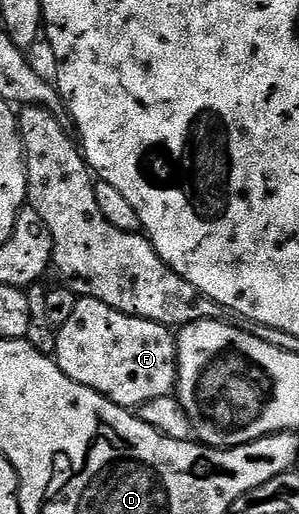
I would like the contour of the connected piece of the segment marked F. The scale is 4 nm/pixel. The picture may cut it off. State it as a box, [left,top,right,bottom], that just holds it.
[56,297,177,411]

